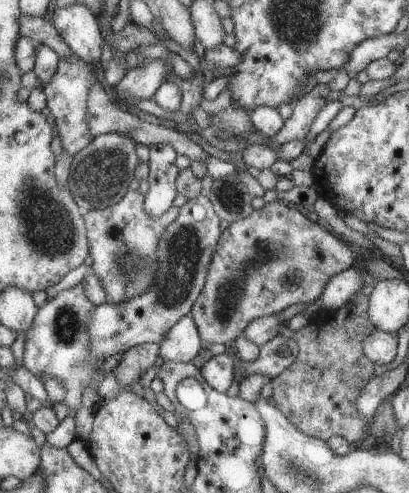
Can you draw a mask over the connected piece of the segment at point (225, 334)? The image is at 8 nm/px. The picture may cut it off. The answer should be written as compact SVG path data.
M276 199L266 203L260 210L253 210L250 217L232 223L221 233L202 292L198 294L190 314L204 345L224 345L237 340L252 320L277 315L295 304L318 302L328 280L358 262L356 253L344 241L336 238L316 221L306 218L294 208L294 204Z

